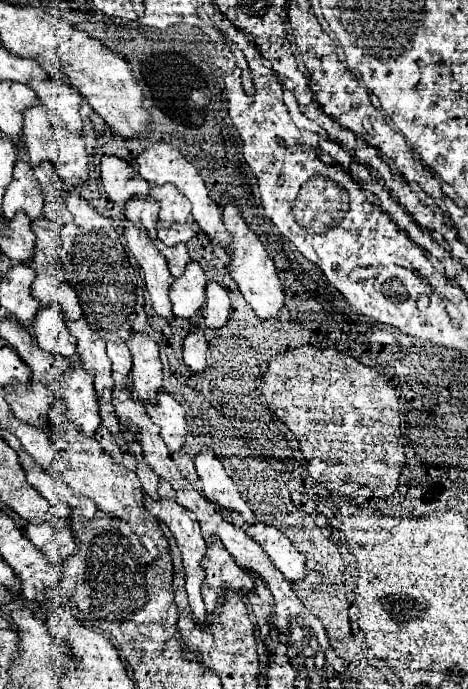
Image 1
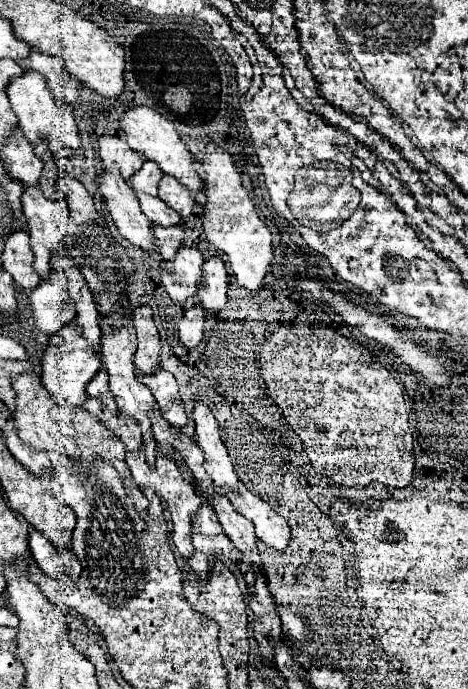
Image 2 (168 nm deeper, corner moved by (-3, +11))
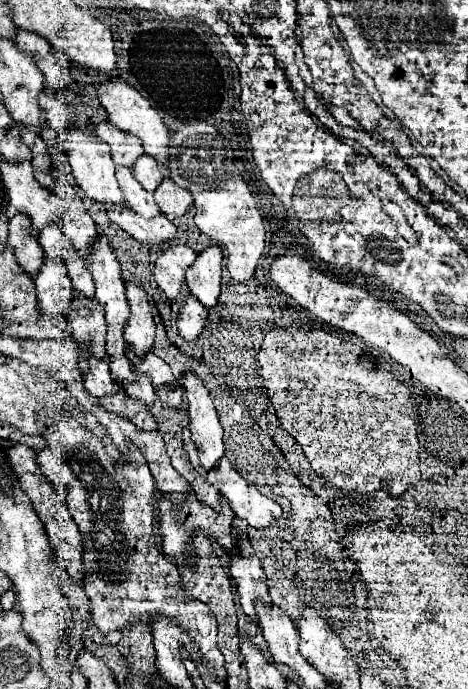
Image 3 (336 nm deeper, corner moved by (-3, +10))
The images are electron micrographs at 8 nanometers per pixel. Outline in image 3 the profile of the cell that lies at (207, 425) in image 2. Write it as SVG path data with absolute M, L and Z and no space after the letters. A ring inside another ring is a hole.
M184 372L180 378L180 386L184 388L188 400L188 416L190 416L190 432L198 446L202 468L216 468L218 460L224 456L224 430L214 406L214 400L204 386L204 382L192 374Z

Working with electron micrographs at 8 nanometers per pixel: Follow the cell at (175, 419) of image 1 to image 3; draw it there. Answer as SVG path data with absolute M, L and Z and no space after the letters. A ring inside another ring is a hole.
M128 348L128 360L140 372L152 376L154 390L156 390L156 394L158 394L158 398L162 402L166 402L172 408L180 406L180 402L182 402L182 388L180 388L178 380L174 378L170 366L162 358L158 358L152 352L148 352L144 356L136 356L136 354L132 354L132 348Z

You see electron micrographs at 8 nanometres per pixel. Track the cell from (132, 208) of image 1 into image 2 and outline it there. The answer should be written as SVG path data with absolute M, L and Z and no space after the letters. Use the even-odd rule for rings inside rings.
M144 161L142 169L130 179L130 185L132 189L136 191L142 191L142 193L148 193L148 195L158 195L158 183L162 179L162 171L156 163L152 161Z

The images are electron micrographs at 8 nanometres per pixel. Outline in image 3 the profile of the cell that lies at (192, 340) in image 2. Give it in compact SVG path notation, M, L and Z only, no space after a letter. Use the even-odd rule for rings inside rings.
M186 296L180 316L178 316L180 336L186 340L194 340L202 332L206 318L208 318L208 310L194 296Z

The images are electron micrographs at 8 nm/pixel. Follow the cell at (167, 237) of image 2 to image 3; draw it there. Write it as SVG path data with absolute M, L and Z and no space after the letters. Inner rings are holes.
M108 206L106 212L112 222L116 222L124 232L128 232L142 244L162 244L176 234L176 226L168 218L164 218L164 214L146 220L128 206Z

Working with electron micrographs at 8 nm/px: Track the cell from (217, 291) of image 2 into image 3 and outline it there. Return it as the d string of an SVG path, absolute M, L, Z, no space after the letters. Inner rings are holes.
M210 246L198 252L196 262L186 270L186 286L206 308L212 308L220 296L220 272L222 250L218 246Z

